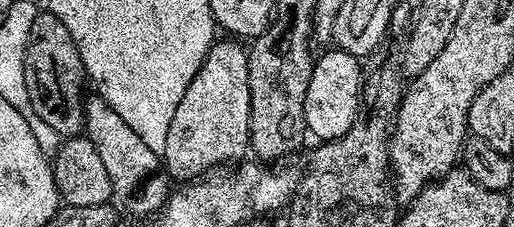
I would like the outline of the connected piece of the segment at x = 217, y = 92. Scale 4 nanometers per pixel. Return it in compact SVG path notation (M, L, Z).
M213 42L206 53L204 64L198 69L194 81L190 81L186 93L182 93L182 101L178 101L178 109L170 121L162 162L173 180L180 179L176 181L198 179L213 169L243 160L250 151L248 52L236 44L239 42L220 42Z

